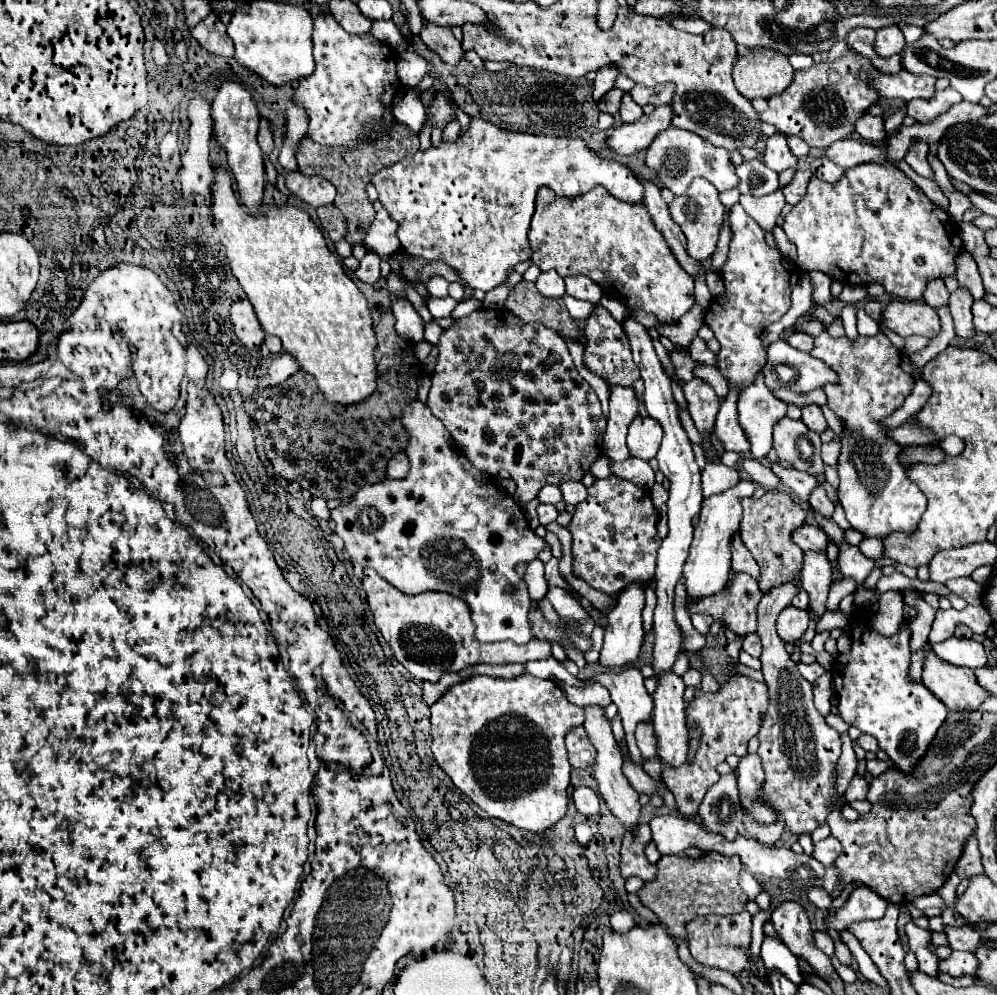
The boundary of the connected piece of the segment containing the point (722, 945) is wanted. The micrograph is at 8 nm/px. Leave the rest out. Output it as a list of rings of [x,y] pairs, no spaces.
[[[742,911],[738,915],[706,915],[700,919],[692,919],[690,923],[686,923],[686,939],[688,939],[688,947],[692,957],[708,967],[716,967],[722,971],[730,971],[734,975],[738,975],[740,971],[744,971],[748,957],[746,957],[746,949],[750,947],[750,929],[752,929],[752,921],[750,921],[750,913]]]

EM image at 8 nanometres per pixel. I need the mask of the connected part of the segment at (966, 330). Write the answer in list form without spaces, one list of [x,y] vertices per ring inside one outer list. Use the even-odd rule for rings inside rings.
[[[956,289],[954,293],[950,293],[950,313],[954,319],[954,331],[958,337],[962,339],[972,339],[974,337],[974,325],[972,325],[972,295],[966,289]]]

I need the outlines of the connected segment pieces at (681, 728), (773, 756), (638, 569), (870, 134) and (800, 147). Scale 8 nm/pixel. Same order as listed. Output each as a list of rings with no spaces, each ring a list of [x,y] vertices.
[[[664,673],[658,677],[658,687],[654,693],[654,735],[658,739],[658,757],[662,759],[662,763],[672,765],[672,767],[680,767],[686,759],[686,751],[688,751],[688,729],[686,729],[686,715],[684,715],[684,689],[686,685],[682,683],[682,679],[676,673]]]
[[[798,577],[786,585],[774,587],[768,595],[762,595],[758,605],[758,635],[762,639],[762,673],[768,685],[768,711],[762,721],[760,749],[766,781],[760,797],[768,801],[786,827],[794,833],[812,833],[818,825],[826,823],[830,813],[828,801],[836,797],[836,763],[840,757],[842,741],[838,731],[826,725],[812,701],[812,685],[800,675],[784,649],[784,641],[776,633],[776,619],[780,611],[790,605],[790,599],[798,591]]]
[[[618,477],[596,479],[594,485],[588,487],[586,501],[576,505],[572,523],[568,525],[574,539],[574,573],[606,595],[618,593],[632,583],[652,579],[658,547],[662,543],[656,533],[656,523],[658,511],[652,505],[648,489]]]
[[[866,113],[862,119],[856,121],[856,133],[858,133],[864,141],[880,143],[880,139],[886,137],[886,133],[884,133],[884,119]]]
[[[788,137],[788,147],[790,147],[790,151],[800,159],[800,157],[804,157],[804,155],[808,155],[808,151],[810,151],[810,147],[804,143],[804,139],[800,139],[800,137]]]

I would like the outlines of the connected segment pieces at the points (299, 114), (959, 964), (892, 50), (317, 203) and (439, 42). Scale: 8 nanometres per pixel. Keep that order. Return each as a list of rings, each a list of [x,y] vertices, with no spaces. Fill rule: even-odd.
[[[290,105],[288,117],[286,117],[286,127],[288,127],[288,137],[294,143],[300,143],[300,139],[306,135],[306,113],[300,107]]]
[[[952,949],[948,959],[940,959],[940,963],[938,963],[938,971],[940,973],[948,973],[952,977],[974,975],[976,967],[978,967],[978,959],[974,957],[974,953],[956,951],[956,949]]]
[[[892,25],[892,27],[882,27],[876,31],[876,53],[880,57],[892,57],[900,53],[904,45],[906,45],[906,39],[900,27]]]
[[[298,171],[294,173],[286,173],[286,187],[298,195],[304,203],[308,203],[310,207],[318,209],[322,205],[330,205],[334,203],[336,197],[336,187],[320,177],[306,177]]]
[[[428,23],[422,33],[420,33],[420,39],[426,43],[426,47],[434,53],[440,55],[440,59],[448,65],[458,65],[464,51],[462,51],[462,45],[460,41],[456,41],[456,37],[452,35],[450,27],[440,27],[440,25],[434,25],[434,23]]]

